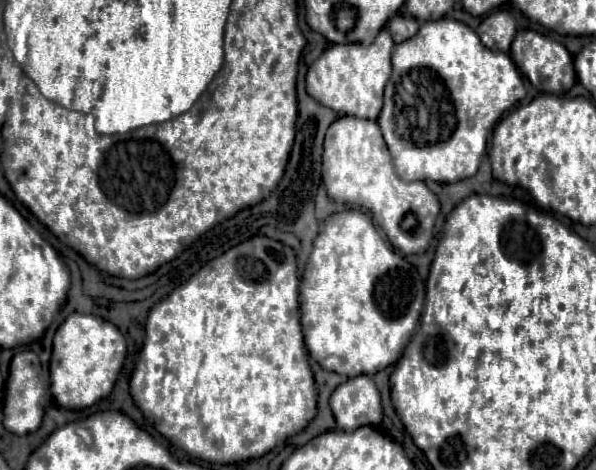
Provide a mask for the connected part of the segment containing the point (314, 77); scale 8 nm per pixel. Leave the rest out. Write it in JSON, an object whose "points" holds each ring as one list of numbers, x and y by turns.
{"points":[[386,29,378,33,374,43,358,45,330,45,308,69,306,91,318,103,334,109,338,115,354,115,362,119,378,119,382,109,382,95,386,81,392,73,390,55,394,49,394,41]]}

